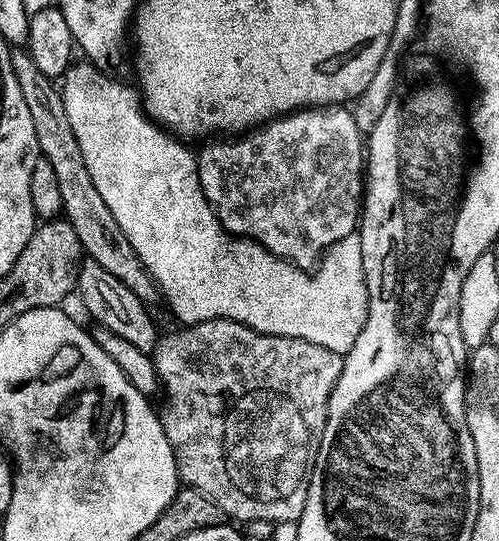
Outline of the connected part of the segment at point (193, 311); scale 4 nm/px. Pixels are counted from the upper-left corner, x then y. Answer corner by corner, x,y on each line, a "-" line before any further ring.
90,63
82,64
72,64
61,78
65,115
69,115
69,124
73,127
73,135
77,135
85,167
89,167
89,176
93,178
97,191
101,191
101,199
105,199
109,211
113,211
113,219
121,223
125,239
133,243
133,251
137,251
165,301
167,297
179,323
190,327
220,317
245,323
253,327
253,331
265,335
300,337
321,347
351,349
365,327
369,307
358,232
351,233
328,249
321,264
312,273
298,269
256,241
228,233
205,199
199,182
199,162
193,149
191,153
187,146
190,144
164,129
159,122
152,121
134,88
131,90
129,86
118,85
115,81
102,85
104,74

